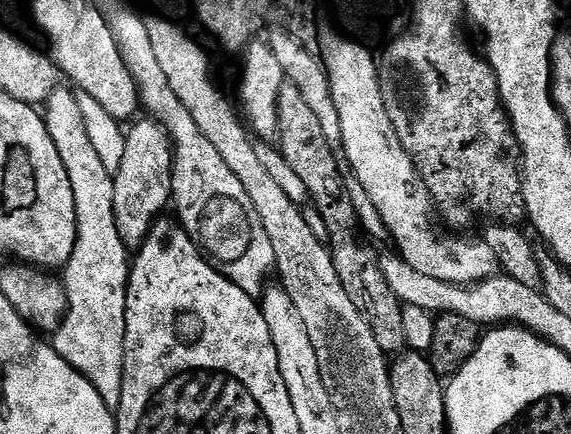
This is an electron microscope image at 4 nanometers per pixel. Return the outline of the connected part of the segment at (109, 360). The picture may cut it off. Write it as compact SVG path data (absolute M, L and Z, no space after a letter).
M58 88L43 104L45 127L51 140L55 140L55 148L59 148L63 168L67 168L67 176L71 180L71 192L75 192L77 217L75 248L71 252L71 260L63 268L65 316L52 335L51 345L54 352L63 356L63 360L71 364L75 372L82 374L99 396L103 396L103 404L115 412L123 396L125 305L131 254L120 240L115 226L112 210L114 175L104 168L87 136L80 111L82 99L72 89L69 90Z

